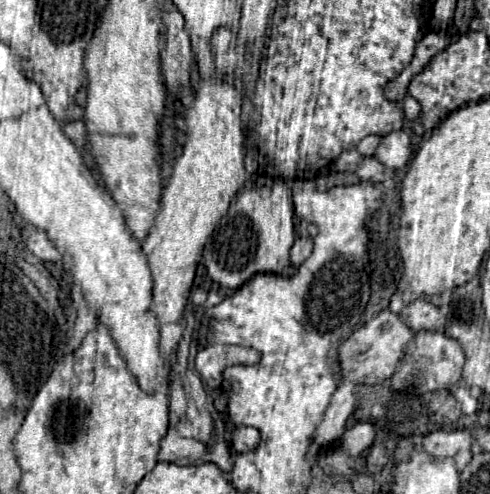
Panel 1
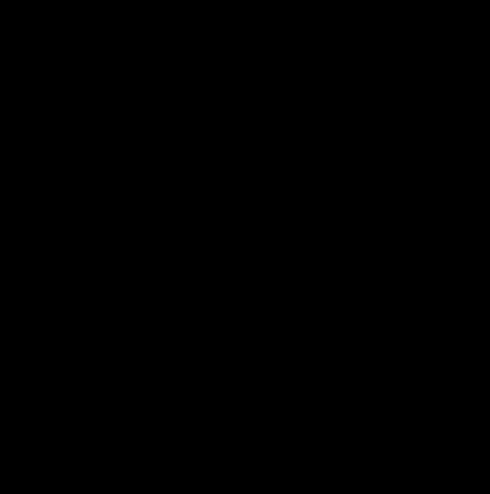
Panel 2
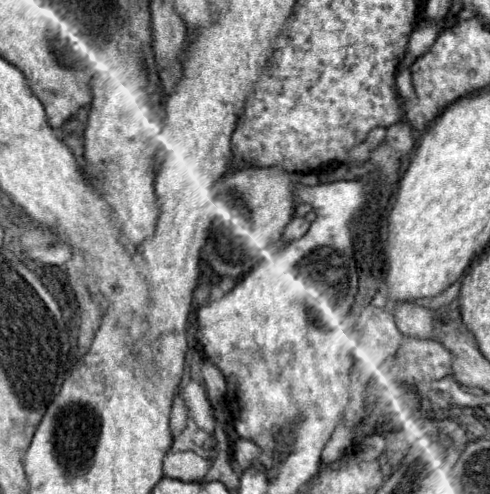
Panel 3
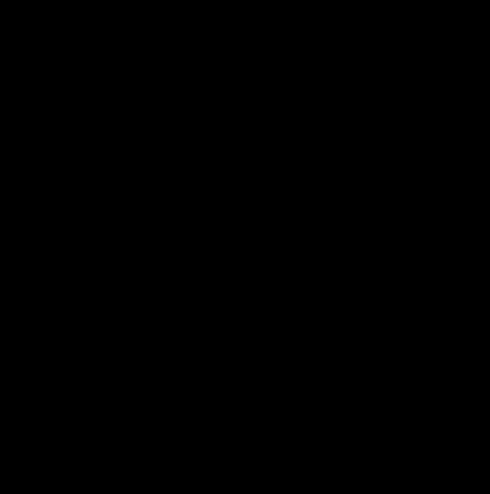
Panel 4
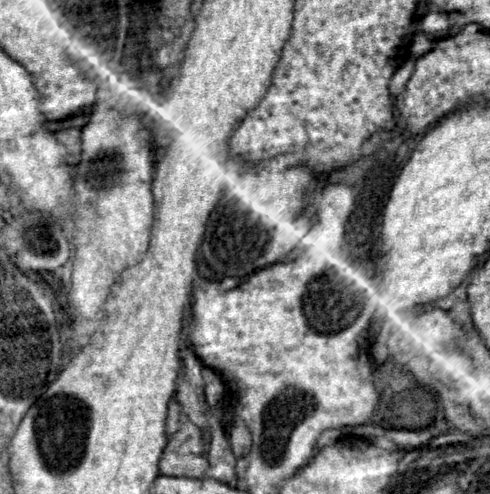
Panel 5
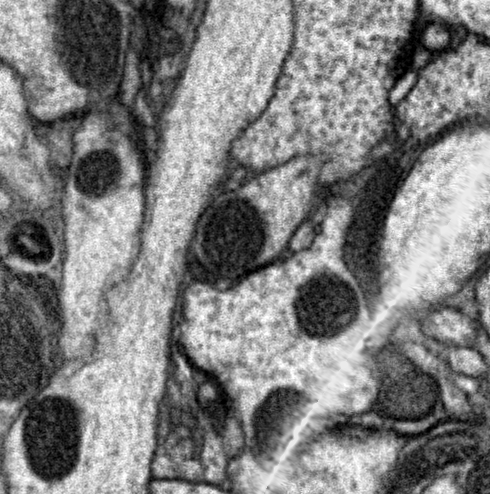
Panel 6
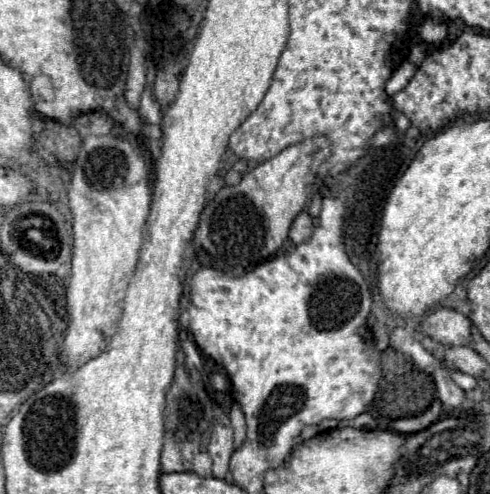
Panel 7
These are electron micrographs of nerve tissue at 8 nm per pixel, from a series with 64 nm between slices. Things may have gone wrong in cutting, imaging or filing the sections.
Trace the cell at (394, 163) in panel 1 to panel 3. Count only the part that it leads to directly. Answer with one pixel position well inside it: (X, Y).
(400, 138)

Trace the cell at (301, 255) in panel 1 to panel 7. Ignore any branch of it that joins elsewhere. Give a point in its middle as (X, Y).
(303, 226)

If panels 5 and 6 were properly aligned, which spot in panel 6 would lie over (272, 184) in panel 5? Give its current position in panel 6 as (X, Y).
(273, 194)

